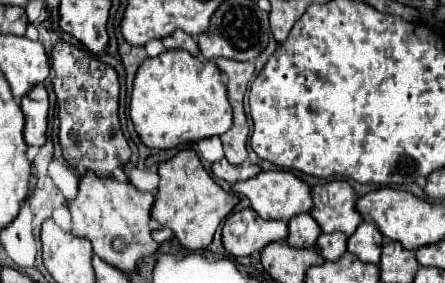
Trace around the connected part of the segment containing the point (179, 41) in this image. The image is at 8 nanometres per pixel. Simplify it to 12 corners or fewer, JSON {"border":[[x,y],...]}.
{"border":[[183,31],[163,39],[165,49],[185,49],[199,55],[195,39]]}

